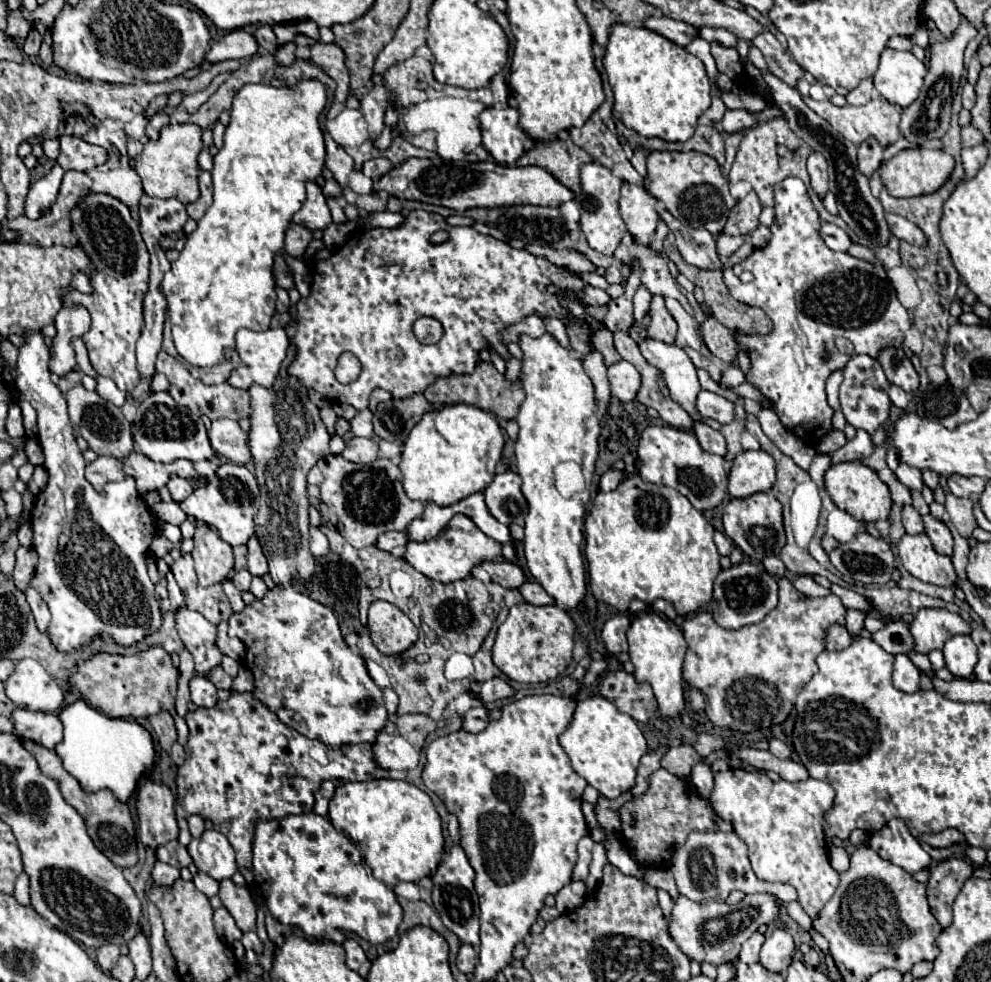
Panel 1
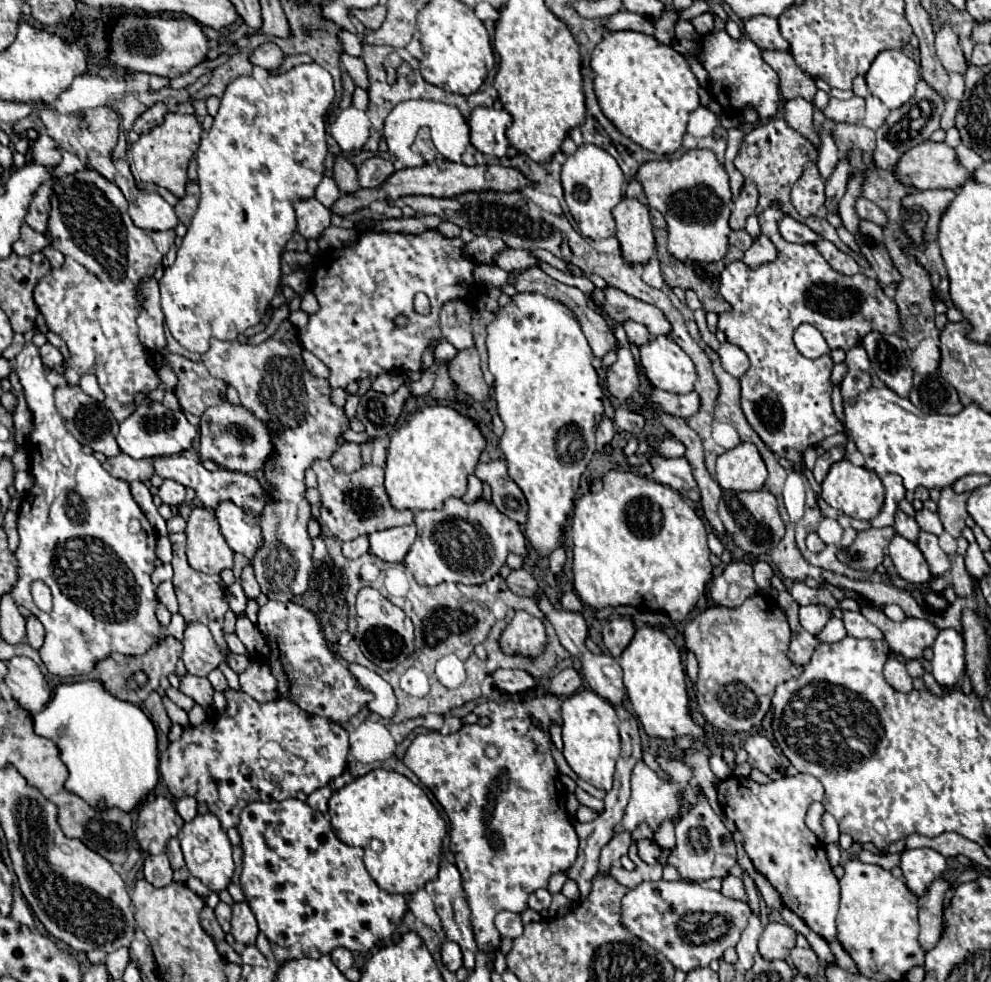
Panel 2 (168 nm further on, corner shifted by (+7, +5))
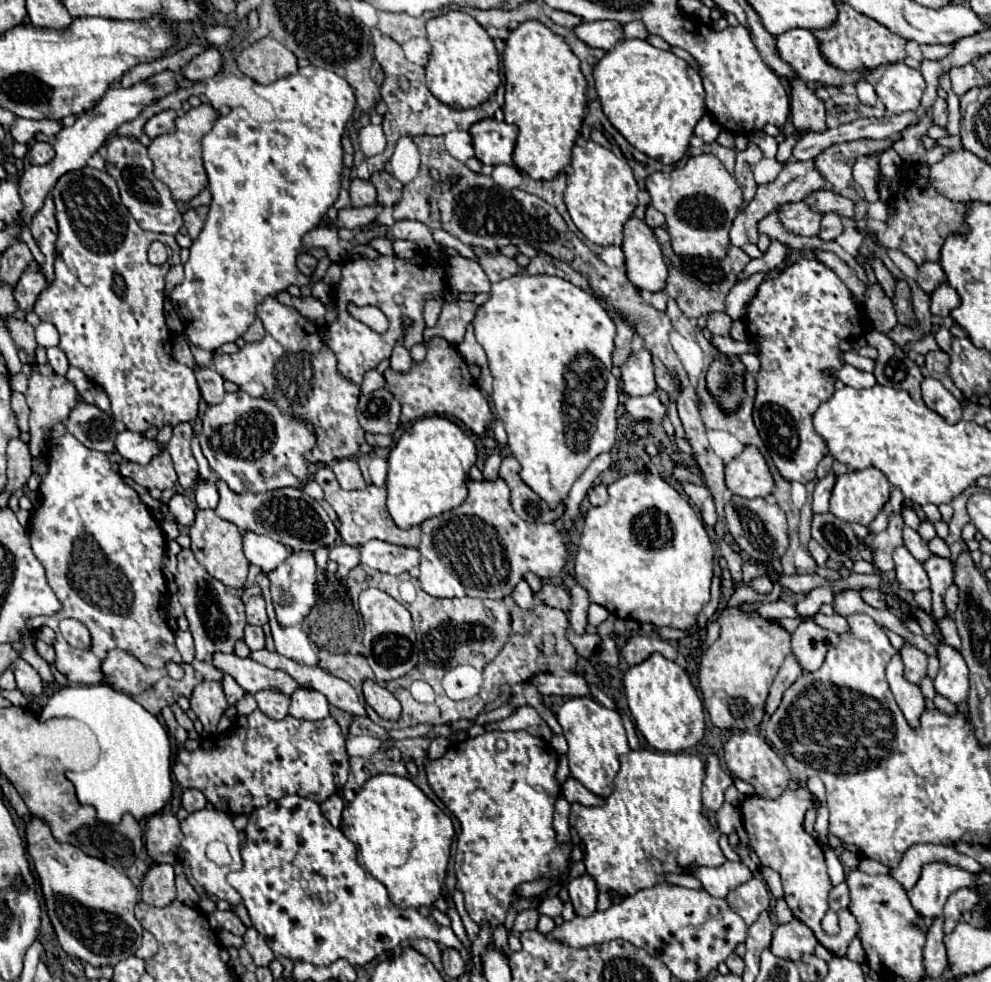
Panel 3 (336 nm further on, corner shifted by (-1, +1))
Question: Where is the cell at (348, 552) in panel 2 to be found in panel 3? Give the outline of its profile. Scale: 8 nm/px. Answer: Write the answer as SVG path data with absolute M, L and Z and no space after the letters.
M334 545L330 551L328 551L328 557L332 561L336 561L338 565L346 567L346 569L354 569L360 565L360 547L352 547L352 545Z

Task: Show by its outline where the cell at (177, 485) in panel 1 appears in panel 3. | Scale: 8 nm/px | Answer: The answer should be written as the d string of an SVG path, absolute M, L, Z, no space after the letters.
M174 493L168 507L170 507L170 513L176 517L178 525L192 525L196 509L194 509L194 501L188 493Z

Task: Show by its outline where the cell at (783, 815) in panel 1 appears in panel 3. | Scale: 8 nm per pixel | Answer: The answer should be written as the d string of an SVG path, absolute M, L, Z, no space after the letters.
M798 787L794 791L786 789L776 799L764 799L764 797L758 797L758 795L750 795L750 797L742 799L740 811L742 811L744 829L746 829L748 837L750 837L750 845L756 851L756 855L760 857L760 863L772 867L774 871L778 871L782 875L784 899L786 899L788 907L792 909L792 915L796 919L800 919L802 923L806 923L814 931L816 939L830 953L834 953L838 957L844 957L850 941L858 933L858 923L856 923L856 919L854 919L854 915L850 911L840 909L838 911L840 933L836 937L828 937L820 927L822 917L830 909L828 895L830 895L834 885L832 885L832 881L828 877L824 851L822 851L820 843L810 833L806 833L804 825L802 825L804 823L804 815L812 807L812 803L814 803L814 795L806 787Z

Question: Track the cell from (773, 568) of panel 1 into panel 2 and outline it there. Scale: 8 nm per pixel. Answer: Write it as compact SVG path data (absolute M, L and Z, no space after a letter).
M758 561L754 565L754 581L756 581L756 585L760 587L762 593L768 591L770 579L772 579L772 567L768 563L764 563L764 561Z

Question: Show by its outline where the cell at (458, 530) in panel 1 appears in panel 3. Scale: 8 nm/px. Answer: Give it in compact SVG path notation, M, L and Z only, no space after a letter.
M502 479L496 481L468 481L468 497L466 501L446 511L444 515L426 519L422 543L420 543L420 575L418 581L422 589L434 597L488 597L488 599L502 599L512 593L516 583L524 577L526 571L534 571L540 579L556 577L564 563L566 563L566 545L562 535L554 525L540 525L540 523L526 523L522 521L508 499L510 491Z

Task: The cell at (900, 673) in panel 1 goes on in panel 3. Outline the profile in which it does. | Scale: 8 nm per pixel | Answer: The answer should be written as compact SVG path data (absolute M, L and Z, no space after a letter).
M898 653L888 663L886 677L888 677L890 689L892 689L894 697L896 697L896 703L904 711L906 721L916 729L920 725L918 719L920 719L922 711L924 711L924 695L922 695L918 685L910 685L910 681L906 681L906 677L902 673L902 661L900 661Z

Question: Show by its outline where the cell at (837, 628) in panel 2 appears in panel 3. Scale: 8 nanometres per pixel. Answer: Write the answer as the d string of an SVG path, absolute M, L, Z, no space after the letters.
M814 621L802 623L792 635L794 655L806 671L816 671L822 665L828 649L834 645L838 645L838 635L830 629L814 625Z

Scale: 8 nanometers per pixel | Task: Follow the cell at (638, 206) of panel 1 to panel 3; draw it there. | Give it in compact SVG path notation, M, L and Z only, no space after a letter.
M630 217L624 225L624 243L622 243L624 255L626 255L626 275L638 289L648 291L660 291L666 287L668 269L662 259L662 249L658 245L658 239L654 237L654 231L646 225L646 221Z

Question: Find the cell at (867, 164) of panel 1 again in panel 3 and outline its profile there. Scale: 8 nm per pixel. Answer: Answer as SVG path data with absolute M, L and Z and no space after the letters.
M826 213L822 217L822 229L820 229L820 237L830 241L836 239L842 233L842 217L838 217L838 213Z

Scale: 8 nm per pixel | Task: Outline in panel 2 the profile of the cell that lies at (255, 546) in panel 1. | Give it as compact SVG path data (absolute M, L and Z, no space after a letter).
M252 565L244 567L240 579L242 579L244 595L246 595L248 599L258 599L258 597L260 597L260 589L258 589L258 583L256 583L256 577L254 577L254 569L252 569Z

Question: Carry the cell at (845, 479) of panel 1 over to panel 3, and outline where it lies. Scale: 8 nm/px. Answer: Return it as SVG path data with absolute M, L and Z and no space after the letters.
M868 467L864 471L844 473L834 485L830 513L848 523L856 521L860 525L870 525L888 497L890 483L880 469Z

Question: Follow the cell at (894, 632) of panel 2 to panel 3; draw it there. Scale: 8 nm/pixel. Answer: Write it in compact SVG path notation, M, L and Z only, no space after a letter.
M906 643L900 649L900 657L902 657L902 663L904 663L904 675L906 675L906 679L910 683L918 683L926 675L926 663L928 663L926 653L920 651L918 647Z

